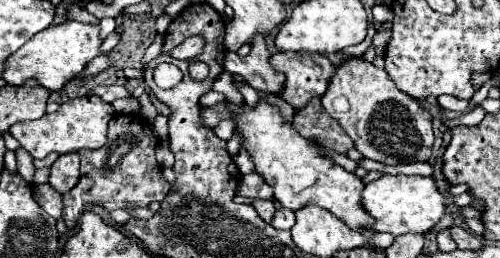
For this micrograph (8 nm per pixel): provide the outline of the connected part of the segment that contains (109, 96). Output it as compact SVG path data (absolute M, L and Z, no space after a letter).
M109 85L109 87L95 87L93 89L95 95L99 95L103 101L113 103L119 97L131 97L131 93L123 87L123 85Z

